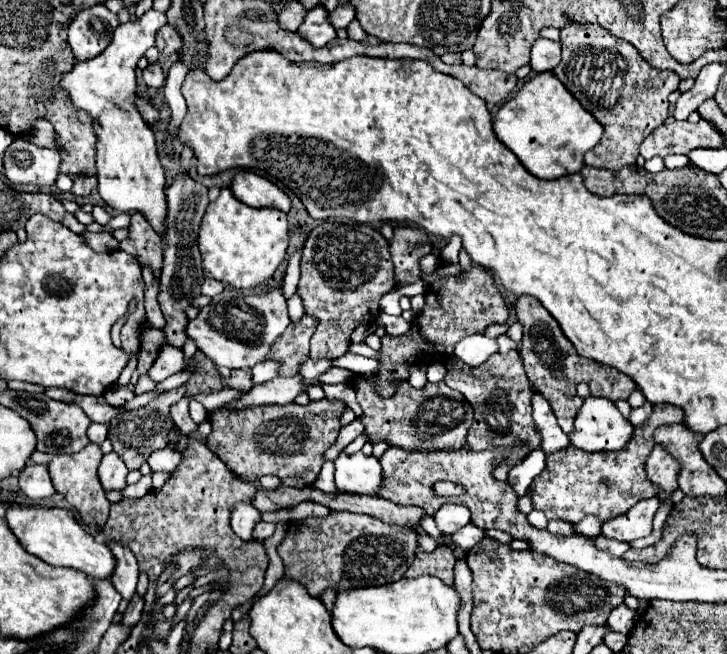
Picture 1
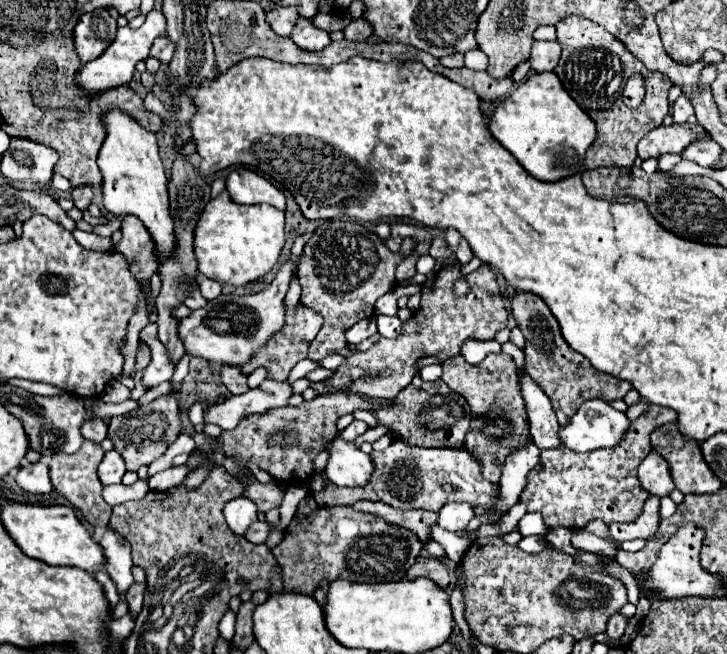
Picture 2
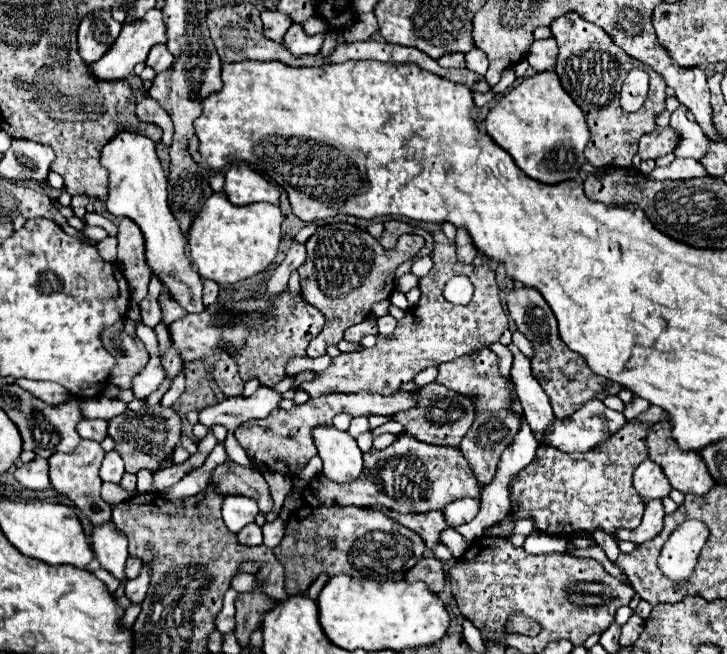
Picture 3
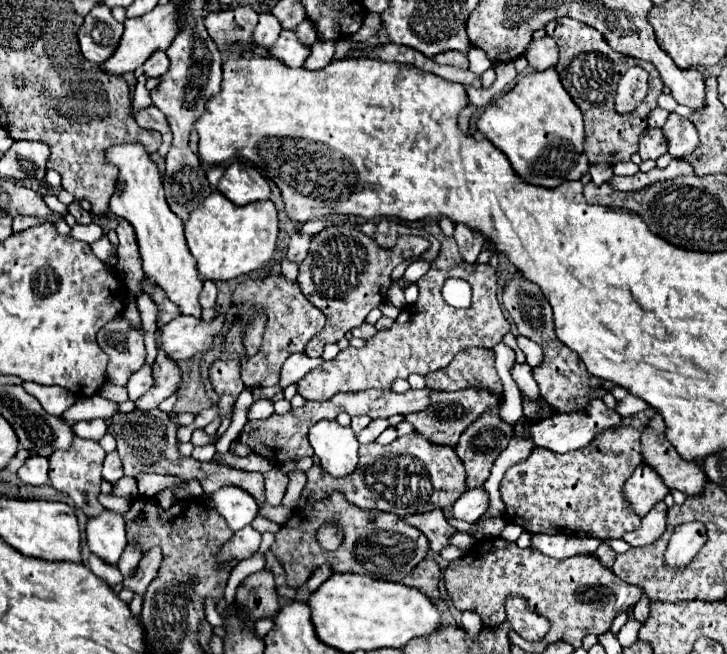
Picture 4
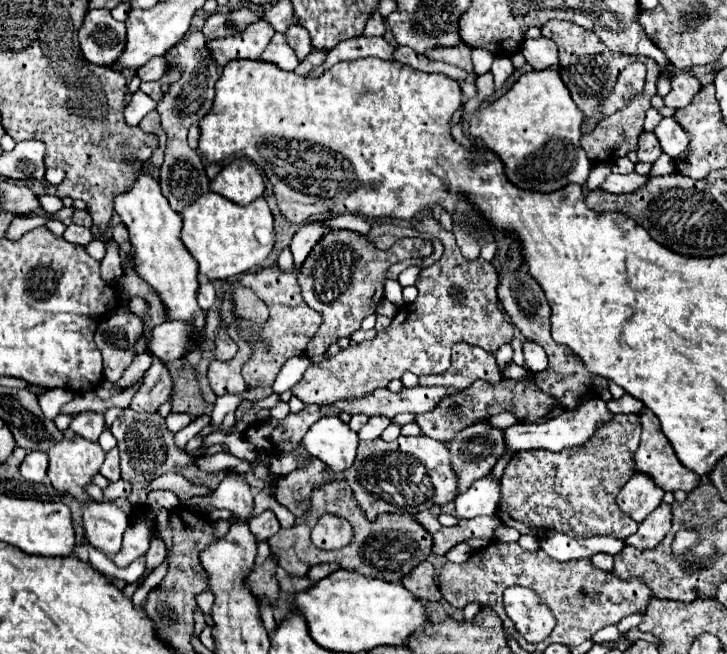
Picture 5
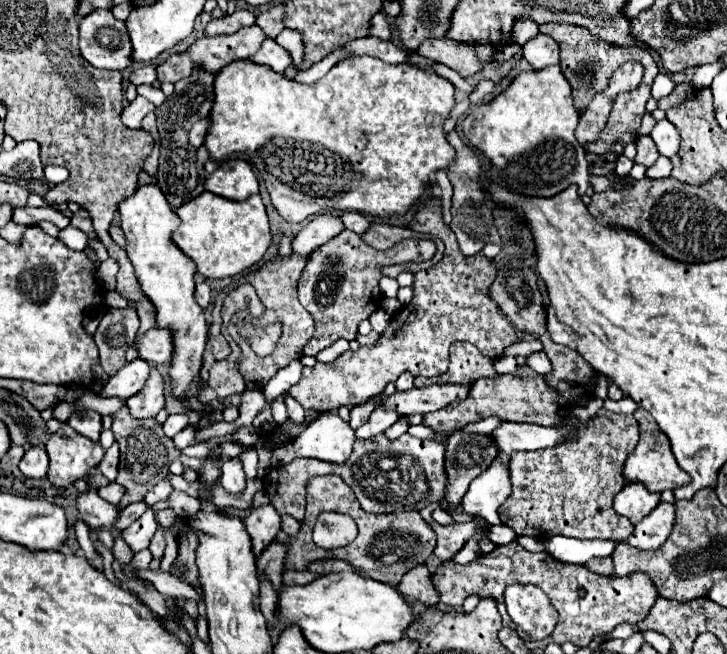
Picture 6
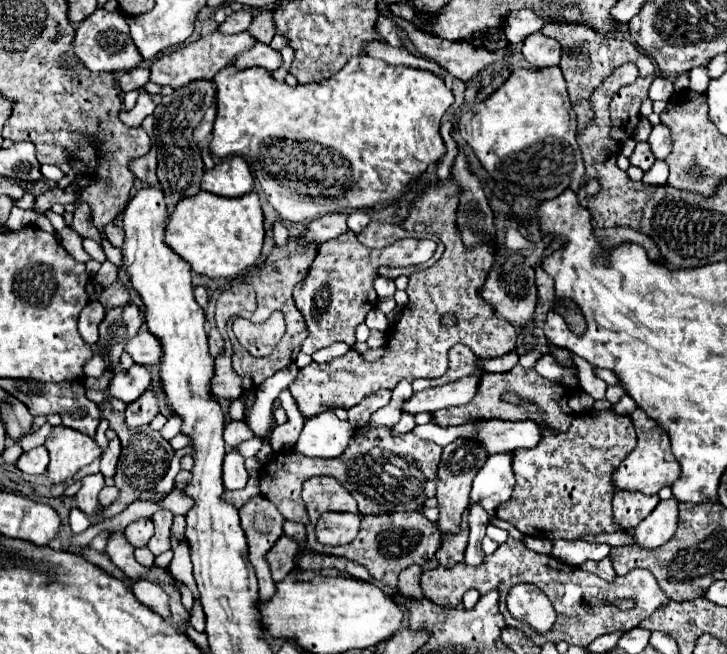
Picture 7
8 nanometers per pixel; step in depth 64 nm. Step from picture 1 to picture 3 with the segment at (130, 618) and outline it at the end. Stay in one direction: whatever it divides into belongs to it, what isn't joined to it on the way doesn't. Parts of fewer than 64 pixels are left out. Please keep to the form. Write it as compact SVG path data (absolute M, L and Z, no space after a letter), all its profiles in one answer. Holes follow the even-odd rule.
M142 566L142 572L140 572L138 578L128 580L128 584L126 584L126 596L128 596L128 600L132 604L138 604L138 606L142 604L144 594L148 590L148 582L150 582L150 572L148 572L146 566Z

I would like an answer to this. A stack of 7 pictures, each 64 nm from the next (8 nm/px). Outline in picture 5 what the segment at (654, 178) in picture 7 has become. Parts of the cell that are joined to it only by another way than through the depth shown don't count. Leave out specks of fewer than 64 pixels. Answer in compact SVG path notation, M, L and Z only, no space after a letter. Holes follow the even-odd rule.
M662 154L662 156L654 162L654 166L652 166L652 170L650 170L652 176L666 176L666 174L672 174L672 172L674 172L674 160L672 160L670 156L666 156L666 154Z

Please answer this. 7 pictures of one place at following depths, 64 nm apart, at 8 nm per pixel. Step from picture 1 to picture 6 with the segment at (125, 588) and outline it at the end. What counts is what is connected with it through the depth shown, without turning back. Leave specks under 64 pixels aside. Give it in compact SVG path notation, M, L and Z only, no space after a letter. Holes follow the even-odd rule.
M90 484L90 492L78 496L78 510L82 522L92 530L94 540L98 540L108 550L114 548L114 538L120 534L116 522L120 518L120 508L102 500L98 496L98 486Z

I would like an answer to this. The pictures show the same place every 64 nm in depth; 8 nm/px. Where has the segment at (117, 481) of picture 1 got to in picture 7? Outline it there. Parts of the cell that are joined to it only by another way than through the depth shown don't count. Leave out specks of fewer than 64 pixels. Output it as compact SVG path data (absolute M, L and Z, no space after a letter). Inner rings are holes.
M114 438L114 440L108 444L108 448L104 450L102 458L100 458L100 472L102 472L104 476L108 476L108 478L114 476L116 464L118 464L118 456L120 456L120 442L118 442L118 438Z

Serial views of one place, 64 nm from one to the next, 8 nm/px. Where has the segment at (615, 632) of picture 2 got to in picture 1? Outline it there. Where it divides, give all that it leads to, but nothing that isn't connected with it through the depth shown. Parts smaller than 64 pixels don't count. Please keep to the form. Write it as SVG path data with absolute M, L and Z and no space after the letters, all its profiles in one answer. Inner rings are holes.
M622 602L622 604L618 604L618 606L612 610L612 614L610 614L610 618L608 618L608 624L612 624L612 630L614 630L614 632L628 634L630 628L632 628L632 624L636 622L636 616L638 616L638 610L632 610L632 608L628 608L628 606Z

